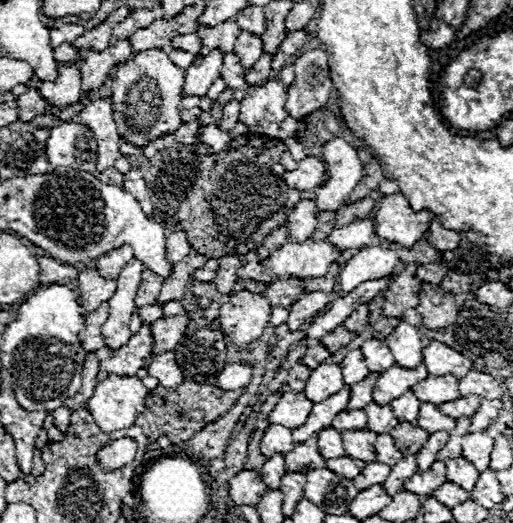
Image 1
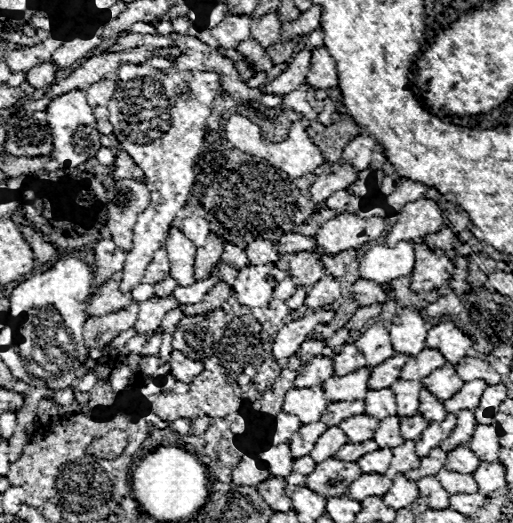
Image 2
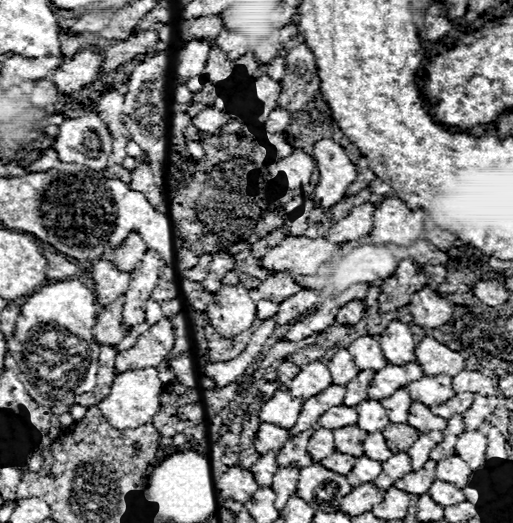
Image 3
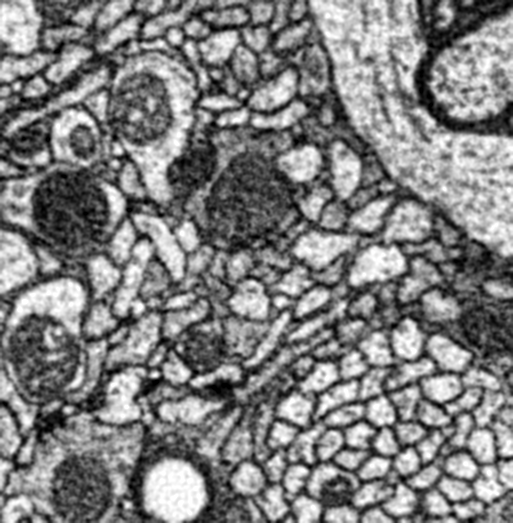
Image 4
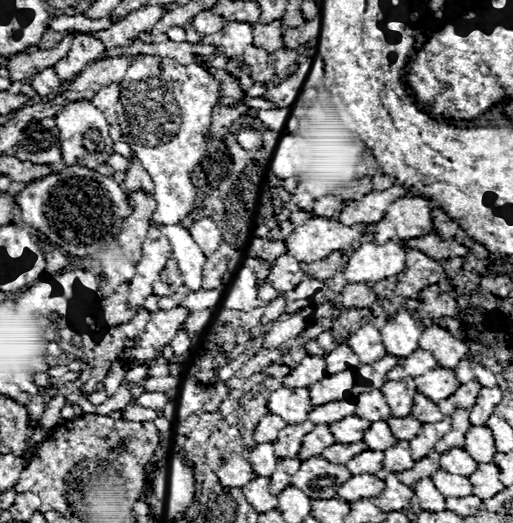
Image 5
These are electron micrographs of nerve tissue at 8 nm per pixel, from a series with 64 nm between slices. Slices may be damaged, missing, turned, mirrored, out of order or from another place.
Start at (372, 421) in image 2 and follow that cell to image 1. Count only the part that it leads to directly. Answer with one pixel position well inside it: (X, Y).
(361, 444)

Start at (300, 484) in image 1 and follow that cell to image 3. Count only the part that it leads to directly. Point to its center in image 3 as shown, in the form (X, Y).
(285, 484)

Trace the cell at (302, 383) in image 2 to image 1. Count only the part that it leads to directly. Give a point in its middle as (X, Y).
(326, 380)

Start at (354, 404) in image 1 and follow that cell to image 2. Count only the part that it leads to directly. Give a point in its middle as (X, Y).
(383, 376)

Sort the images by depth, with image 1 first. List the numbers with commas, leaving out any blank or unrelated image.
1, 3, 4, 5, 2

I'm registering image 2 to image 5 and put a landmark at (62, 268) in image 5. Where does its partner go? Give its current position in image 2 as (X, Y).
(54, 266)

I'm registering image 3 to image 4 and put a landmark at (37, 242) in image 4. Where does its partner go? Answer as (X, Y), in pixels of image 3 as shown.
(43, 241)

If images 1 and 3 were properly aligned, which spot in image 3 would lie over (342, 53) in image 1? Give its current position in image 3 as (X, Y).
(331, 54)

